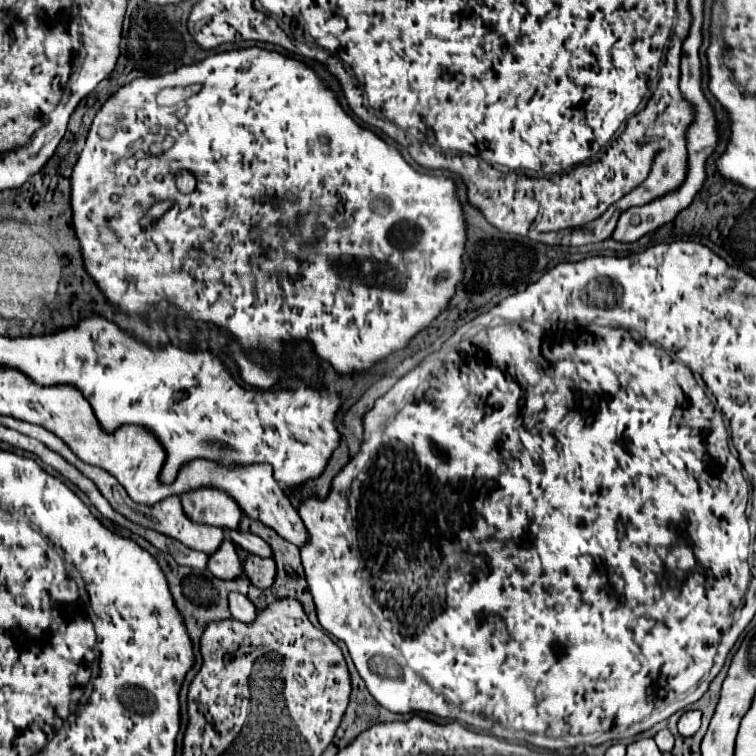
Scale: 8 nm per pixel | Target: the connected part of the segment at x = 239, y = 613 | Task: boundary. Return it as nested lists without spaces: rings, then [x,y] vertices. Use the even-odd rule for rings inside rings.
[[[229,593],[229,607],[231,607],[231,615],[233,619],[241,621],[241,623],[253,623],[257,617],[257,609],[249,611],[249,599],[241,593]]]

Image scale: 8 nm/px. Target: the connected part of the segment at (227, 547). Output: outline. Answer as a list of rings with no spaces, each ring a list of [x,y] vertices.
[[[229,539],[225,541],[225,545],[221,545],[217,553],[209,557],[209,571],[219,579],[237,579],[243,573],[241,559]]]

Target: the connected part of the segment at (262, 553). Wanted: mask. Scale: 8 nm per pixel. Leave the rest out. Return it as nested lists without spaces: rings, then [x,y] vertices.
[[[225,529],[225,537],[229,537],[229,539],[235,541],[239,547],[247,549],[247,551],[253,553],[253,555],[259,555],[259,557],[273,557],[273,551],[271,551],[269,543],[263,541],[263,539],[257,537],[257,535],[241,533],[239,529],[235,529],[235,531],[227,531],[227,529]]]

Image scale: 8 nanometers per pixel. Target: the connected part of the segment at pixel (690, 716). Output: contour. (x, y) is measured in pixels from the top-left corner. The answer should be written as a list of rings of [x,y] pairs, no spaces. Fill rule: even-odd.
[[[685,711],[679,719],[679,733],[691,737],[701,727],[701,711]]]

